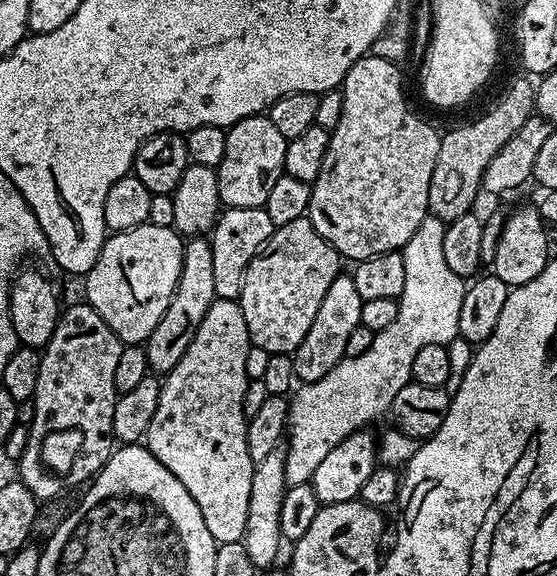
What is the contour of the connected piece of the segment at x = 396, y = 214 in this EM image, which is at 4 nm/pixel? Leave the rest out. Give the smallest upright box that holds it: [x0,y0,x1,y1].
[306,56,441,260]

